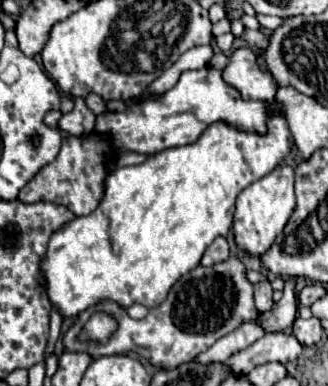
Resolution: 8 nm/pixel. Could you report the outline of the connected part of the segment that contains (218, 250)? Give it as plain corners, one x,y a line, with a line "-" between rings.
215,240
215,242
207,248
201,264
203,264
203,266
213,266
213,264
223,262
223,260
227,260
227,258
229,258
229,244
227,244
227,240

